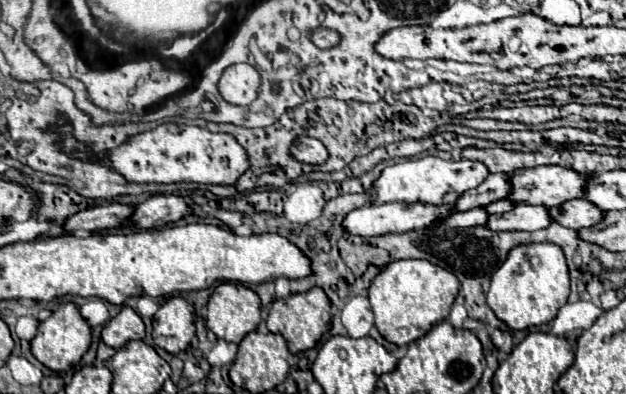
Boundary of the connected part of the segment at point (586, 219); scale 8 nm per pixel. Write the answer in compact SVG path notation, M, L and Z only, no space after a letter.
M588 199L566 201L566 205L558 205L558 209L550 209L550 215L554 217L556 223L566 225L570 229L592 227L604 219L604 211Z

